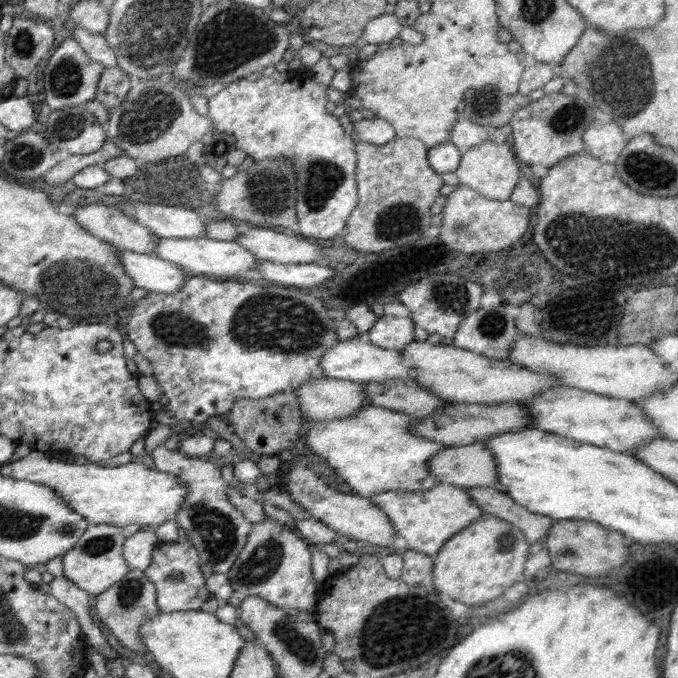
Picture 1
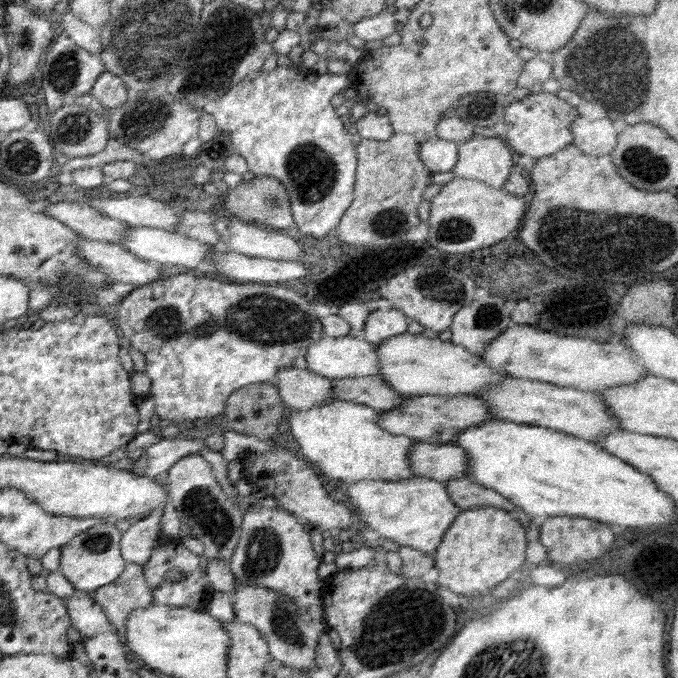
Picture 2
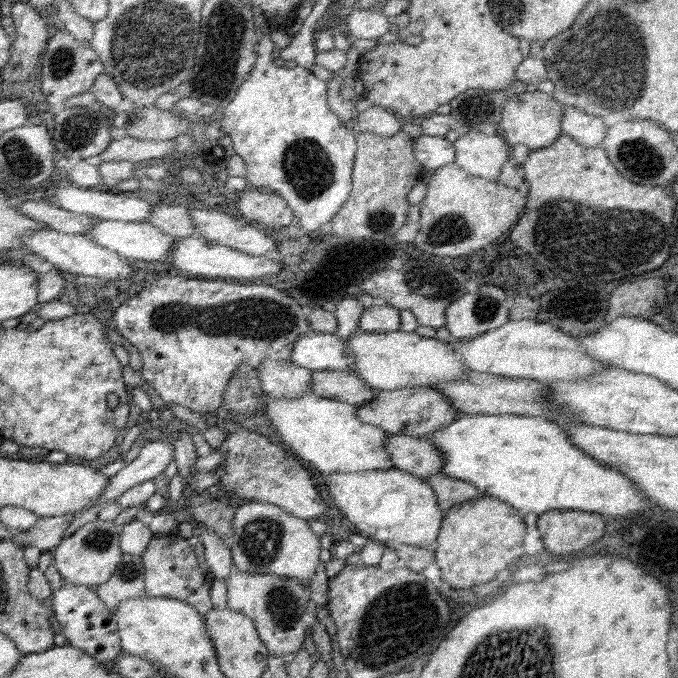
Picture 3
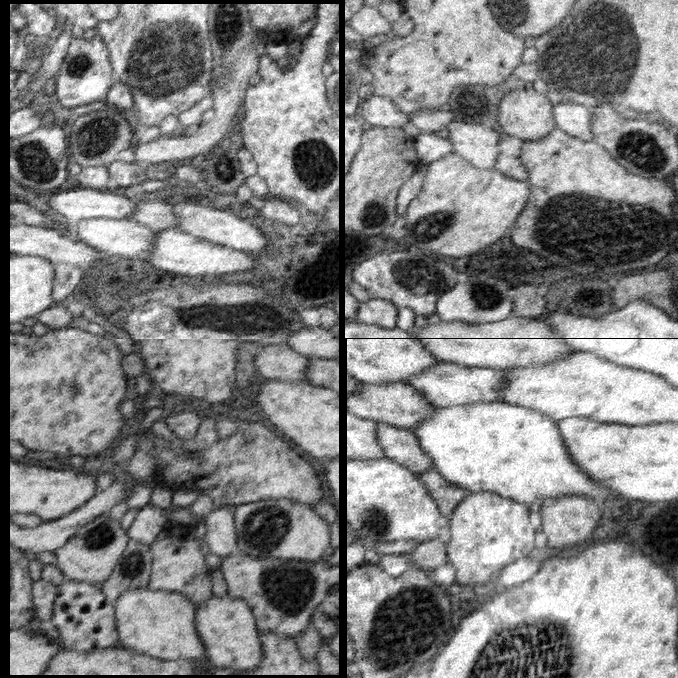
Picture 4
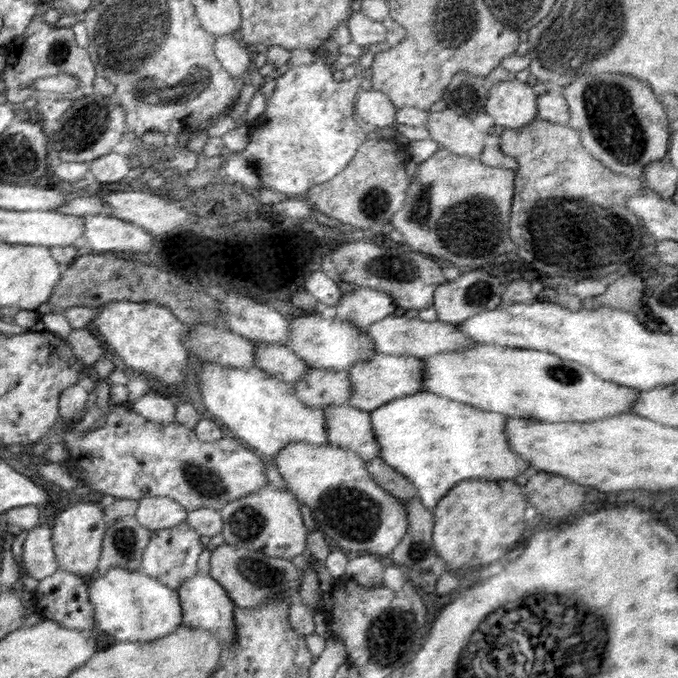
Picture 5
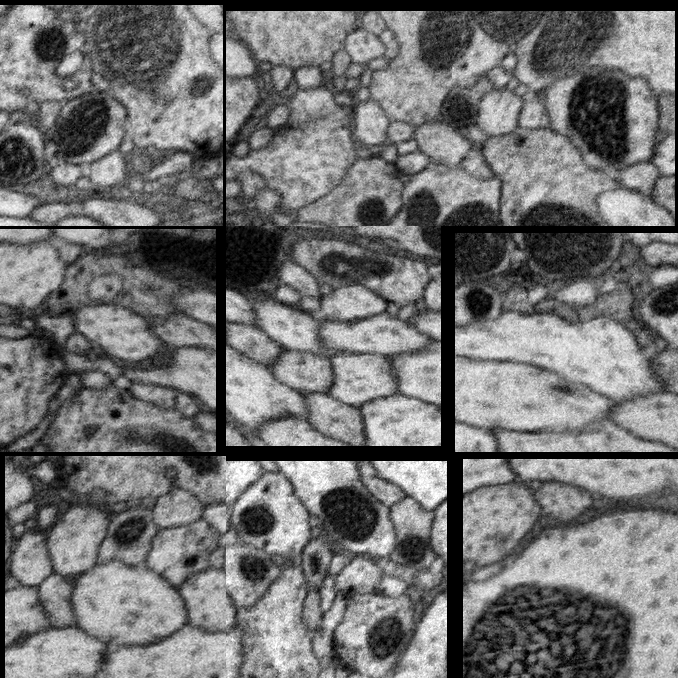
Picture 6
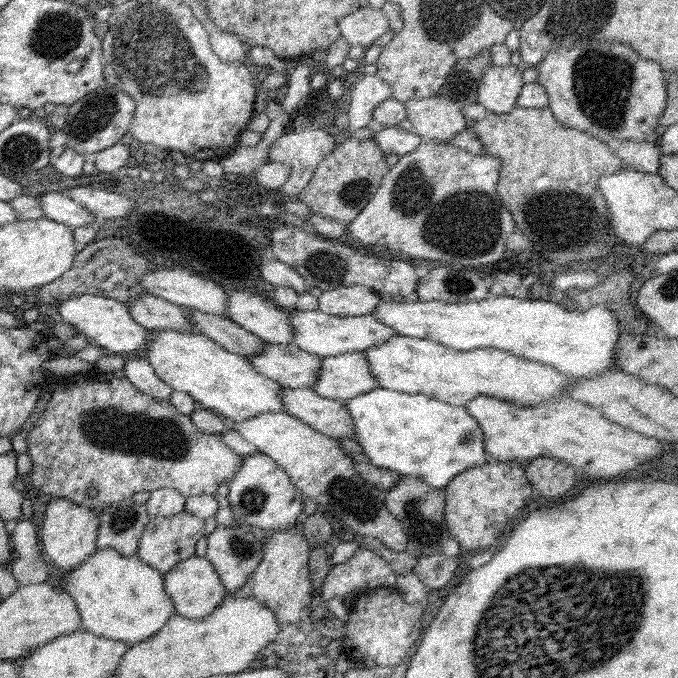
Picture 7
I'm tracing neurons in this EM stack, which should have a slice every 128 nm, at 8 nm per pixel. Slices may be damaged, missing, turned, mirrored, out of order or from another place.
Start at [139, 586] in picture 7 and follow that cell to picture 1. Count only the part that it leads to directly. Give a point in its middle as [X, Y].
[198, 649]

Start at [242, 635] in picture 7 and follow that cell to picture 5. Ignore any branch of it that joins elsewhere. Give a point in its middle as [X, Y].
[188, 656]

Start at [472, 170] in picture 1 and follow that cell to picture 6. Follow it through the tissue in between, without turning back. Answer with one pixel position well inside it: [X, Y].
[439, 141]

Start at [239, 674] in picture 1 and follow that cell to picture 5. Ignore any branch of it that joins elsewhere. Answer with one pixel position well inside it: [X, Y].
[205, 604]

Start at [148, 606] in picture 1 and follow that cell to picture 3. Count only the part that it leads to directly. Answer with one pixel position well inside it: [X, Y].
[129, 584]

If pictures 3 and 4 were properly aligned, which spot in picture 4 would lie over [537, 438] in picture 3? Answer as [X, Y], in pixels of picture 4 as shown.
[541, 434]

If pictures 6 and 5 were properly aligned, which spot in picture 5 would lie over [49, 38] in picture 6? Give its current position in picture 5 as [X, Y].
[54, 40]

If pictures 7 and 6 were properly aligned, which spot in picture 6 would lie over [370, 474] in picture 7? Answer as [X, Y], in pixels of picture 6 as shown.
[365, 489]

